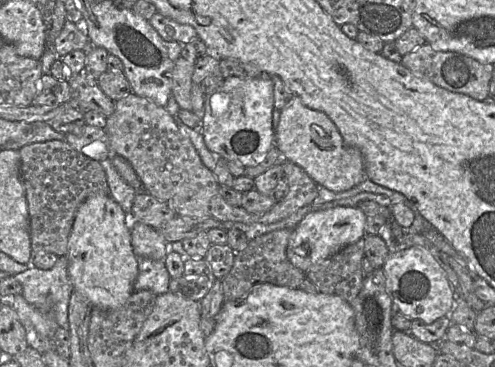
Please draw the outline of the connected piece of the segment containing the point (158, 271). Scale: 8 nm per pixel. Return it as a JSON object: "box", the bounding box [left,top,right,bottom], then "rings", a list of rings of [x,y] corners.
{"box":[134,256,171,295],"rings":[[[137,256],[137,262],[139,272],[134,291],[150,290],[156,295],[169,292],[171,277],[163,260]]]}

